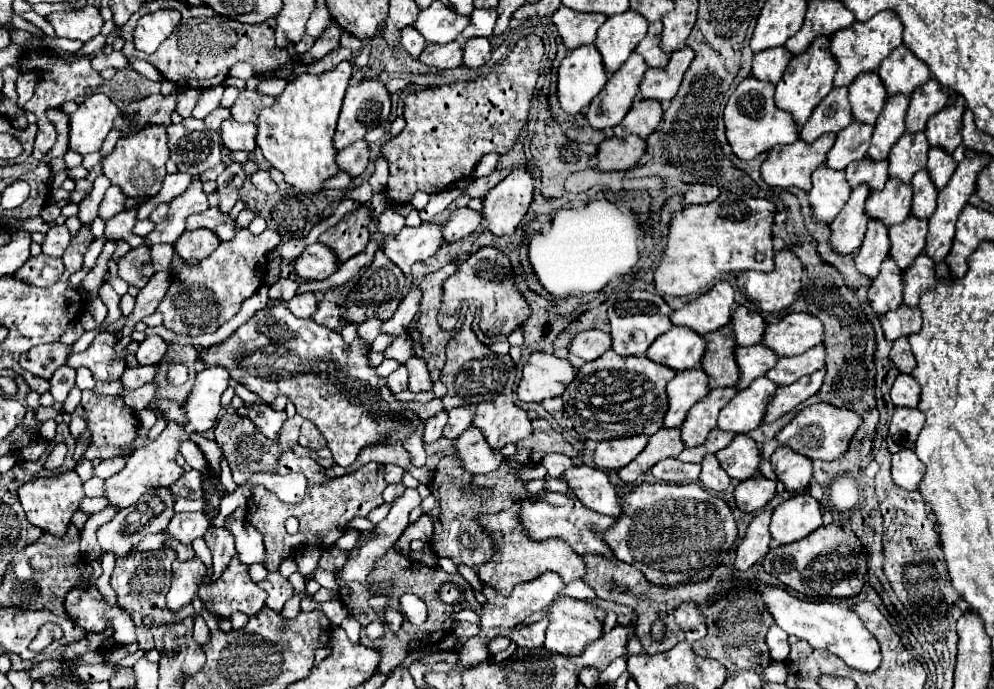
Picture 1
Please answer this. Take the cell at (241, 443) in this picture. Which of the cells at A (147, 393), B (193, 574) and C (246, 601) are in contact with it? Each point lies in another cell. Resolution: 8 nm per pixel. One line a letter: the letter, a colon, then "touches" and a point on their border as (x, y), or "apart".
A: apart
B: apart
C: apart

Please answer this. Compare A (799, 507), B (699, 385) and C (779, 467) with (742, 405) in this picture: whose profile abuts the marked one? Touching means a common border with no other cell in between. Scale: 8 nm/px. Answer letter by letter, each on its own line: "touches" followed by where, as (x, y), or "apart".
A: apart
B: apart
C: apart

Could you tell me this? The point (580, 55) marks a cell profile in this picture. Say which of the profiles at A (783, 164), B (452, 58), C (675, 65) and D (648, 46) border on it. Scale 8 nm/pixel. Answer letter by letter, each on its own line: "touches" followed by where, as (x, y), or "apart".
A: apart
B: apart
C: apart
D: apart

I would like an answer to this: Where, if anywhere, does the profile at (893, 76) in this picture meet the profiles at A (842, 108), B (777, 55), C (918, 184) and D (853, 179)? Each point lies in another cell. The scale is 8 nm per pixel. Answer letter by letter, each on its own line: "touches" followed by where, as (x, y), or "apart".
A: apart
B: apart
C: apart
D: apart

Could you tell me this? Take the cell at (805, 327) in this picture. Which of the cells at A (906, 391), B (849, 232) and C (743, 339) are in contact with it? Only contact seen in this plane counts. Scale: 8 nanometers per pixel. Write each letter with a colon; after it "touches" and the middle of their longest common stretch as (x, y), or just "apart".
A: apart
B: apart
C: touches (763, 334)

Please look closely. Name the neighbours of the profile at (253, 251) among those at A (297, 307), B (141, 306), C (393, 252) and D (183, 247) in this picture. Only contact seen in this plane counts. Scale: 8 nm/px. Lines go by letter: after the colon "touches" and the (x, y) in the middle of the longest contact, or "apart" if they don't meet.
A: apart
B: touches (166, 289)
C: apart
D: touches (210, 253)

